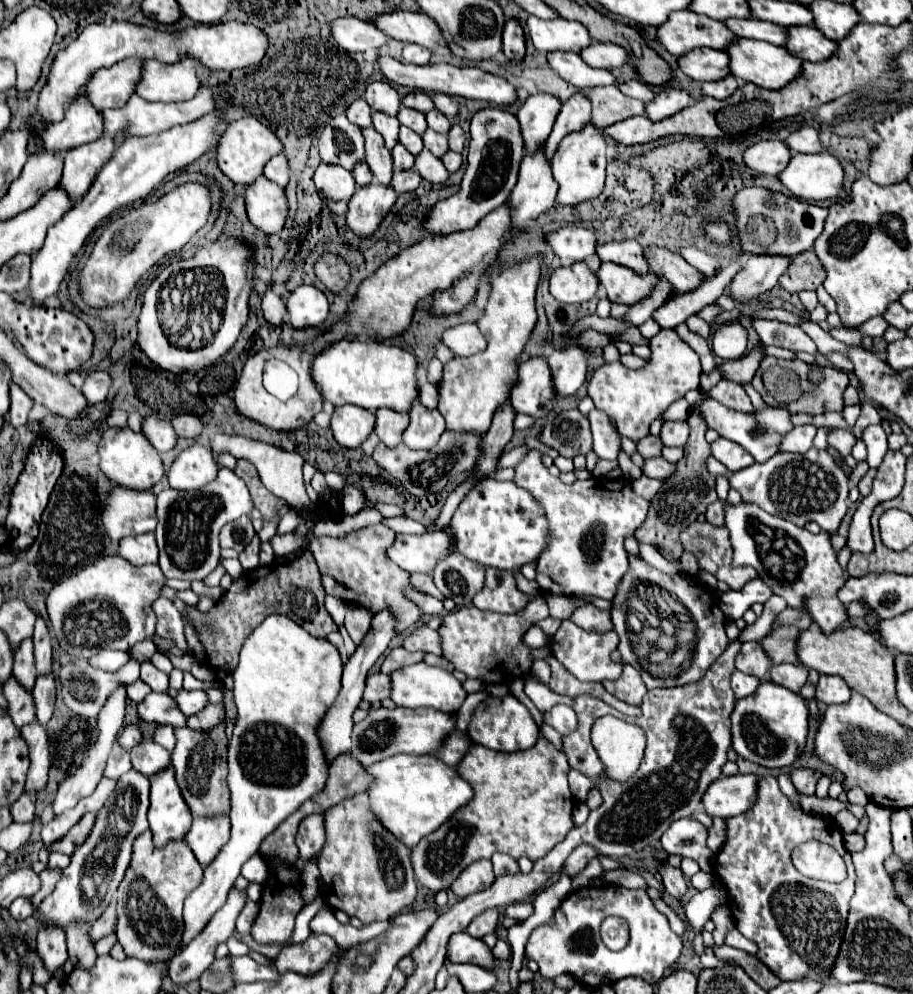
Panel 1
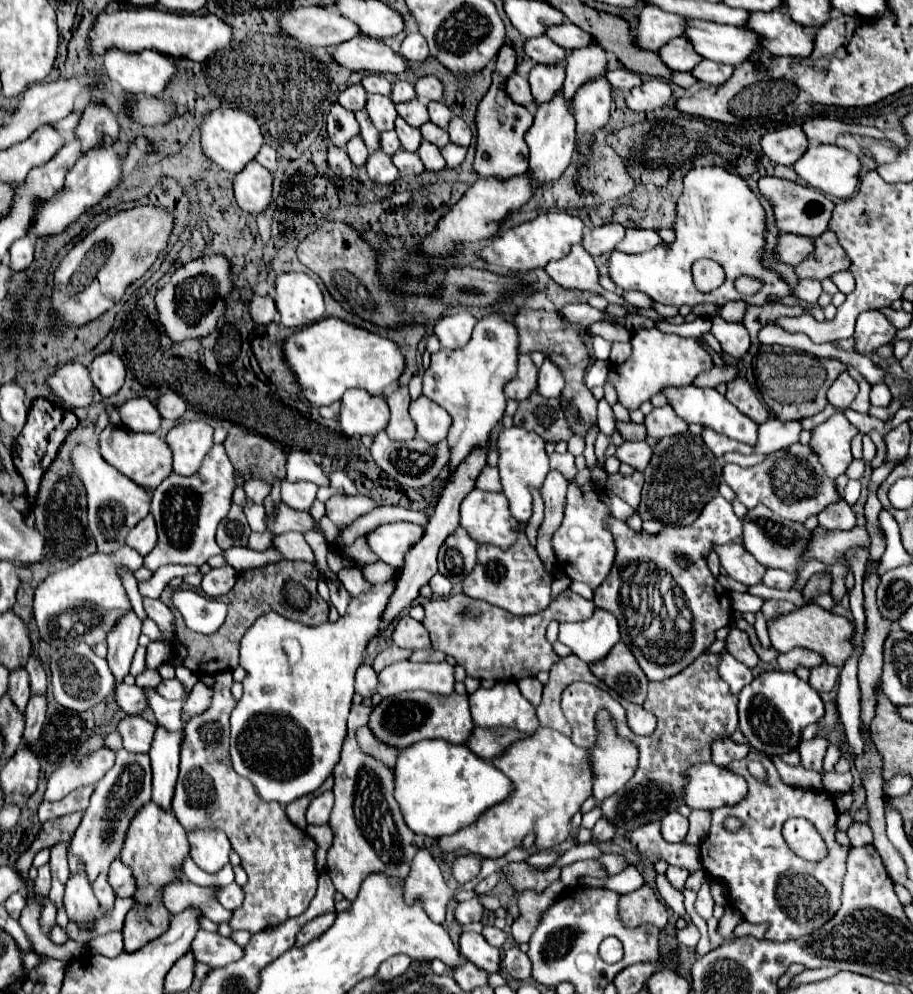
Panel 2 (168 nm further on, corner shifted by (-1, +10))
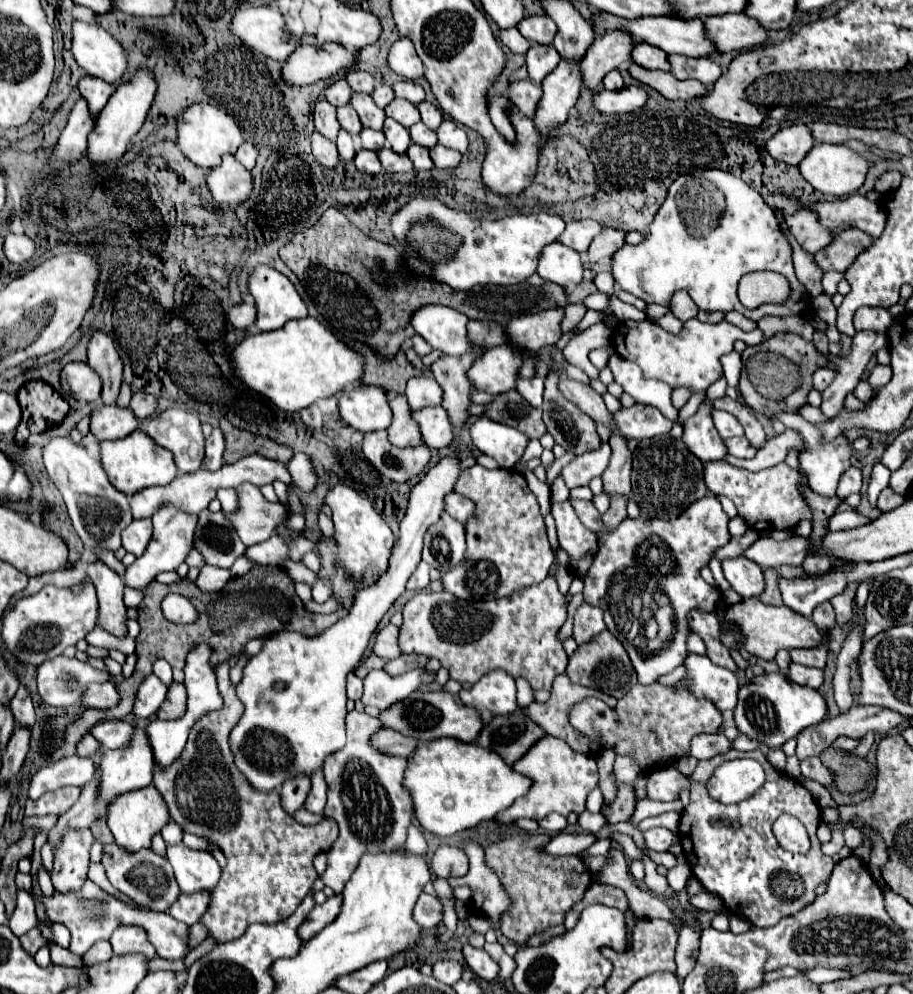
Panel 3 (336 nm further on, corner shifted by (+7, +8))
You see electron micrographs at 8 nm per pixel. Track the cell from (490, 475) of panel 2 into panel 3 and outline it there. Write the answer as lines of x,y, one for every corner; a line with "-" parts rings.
473,466
461,472
455,492
471,498
477,504
477,516
467,522
465,556
469,556
469,560
463,560
443,576
443,586
447,592
461,600
507,598
515,590
535,586
547,578
553,562
553,550
547,540
547,528
539,502
519,472

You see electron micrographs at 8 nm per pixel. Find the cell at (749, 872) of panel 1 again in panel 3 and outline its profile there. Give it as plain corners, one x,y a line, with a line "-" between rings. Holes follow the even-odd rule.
731,750
723,756
715,756
711,760
703,760
697,764
695,772
691,774
693,786
691,786
691,804
683,810
681,824
679,824
679,836
681,846
687,856
687,862
691,864
691,870
695,878
703,884
707,892
715,892
725,908
735,916
745,916
753,926
767,928
775,926
781,918
793,916
807,908
815,898
815,886
819,882
827,882
835,862
833,858
825,856
821,852
821,842
815,836
815,830
821,822
821,808
817,800
811,796
811,792
785,772
775,770
765,754
761,750
751,752
737,752
-
735,758
753,758
765,768
765,784
747,800
725,806
721,802
713,802
707,796
707,790
703,788
703,782
709,780
709,776
715,772
715,768
725,760
-
791,812
795,818
803,822
811,836
811,850
807,854
793,854
785,852
773,832
771,824
777,820
777,816
-
711,818
731,818
739,820
739,828
733,830
729,826
711,824

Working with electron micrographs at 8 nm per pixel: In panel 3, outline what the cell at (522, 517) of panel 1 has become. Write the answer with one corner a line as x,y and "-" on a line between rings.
451,492
451,494
445,496
445,512
451,514
455,520
467,524
467,520
471,516
475,516
475,502
471,502
465,496
459,496
459,494

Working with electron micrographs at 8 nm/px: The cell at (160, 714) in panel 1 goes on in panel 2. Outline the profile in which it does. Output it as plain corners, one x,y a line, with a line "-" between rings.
119,684
115,688
115,702
127,714
141,714
147,708
147,698
143,694
143,688
135,684
133,686

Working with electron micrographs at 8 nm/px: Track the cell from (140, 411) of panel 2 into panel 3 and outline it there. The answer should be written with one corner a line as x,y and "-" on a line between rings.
101,406
91,414
91,432
99,440
119,440
139,428
139,420
131,414
131,408

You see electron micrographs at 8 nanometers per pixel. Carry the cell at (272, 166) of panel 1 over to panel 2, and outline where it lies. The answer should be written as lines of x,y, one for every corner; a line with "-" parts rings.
263,144
263,146
261,146
261,150
259,150
259,154
255,156
255,160
257,160
261,166
265,166
269,172
275,172
275,168
277,168
277,152
275,152
275,148
269,146
269,144

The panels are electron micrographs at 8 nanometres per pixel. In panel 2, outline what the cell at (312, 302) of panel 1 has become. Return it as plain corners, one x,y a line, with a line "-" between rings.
281,272
275,278
275,304
285,328
307,326
325,314
323,294
315,280
299,272

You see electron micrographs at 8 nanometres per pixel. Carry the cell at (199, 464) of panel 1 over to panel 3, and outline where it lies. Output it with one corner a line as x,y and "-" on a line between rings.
175,408
165,410
151,418
147,434
151,434
157,444
173,452
175,466
181,474
199,470
203,462
205,438
197,416

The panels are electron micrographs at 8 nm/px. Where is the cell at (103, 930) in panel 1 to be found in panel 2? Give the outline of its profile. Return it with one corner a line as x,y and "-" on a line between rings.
115,858
109,868
109,884
113,886
113,890
119,898
133,896
133,892
135,892
133,870
127,864
123,864
119,858

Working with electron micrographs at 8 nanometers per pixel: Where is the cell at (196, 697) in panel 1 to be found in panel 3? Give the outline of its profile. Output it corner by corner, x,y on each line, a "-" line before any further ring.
151,674
137,692
137,700
133,706
135,716
139,718
149,718
153,714
157,714
159,706
163,704
163,698
167,698
167,686
155,676

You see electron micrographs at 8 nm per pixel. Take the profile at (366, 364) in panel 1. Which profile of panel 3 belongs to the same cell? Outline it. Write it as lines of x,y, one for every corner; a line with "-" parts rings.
311,316
291,320
279,330
247,336
239,346
235,346
231,362
235,374
247,388
267,396
277,408
287,412
299,412
315,400
335,396
341,388
357,384
365,372
365,358
335,338
328,326
323,326

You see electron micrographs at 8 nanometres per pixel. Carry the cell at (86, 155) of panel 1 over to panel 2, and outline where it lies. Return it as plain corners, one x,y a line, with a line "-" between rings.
87,102
83,116
77,124
75,134
81,138
83,152
95,148
101,144
103,136
117,138
119,136
119,124
113,114
113,110
101,102

